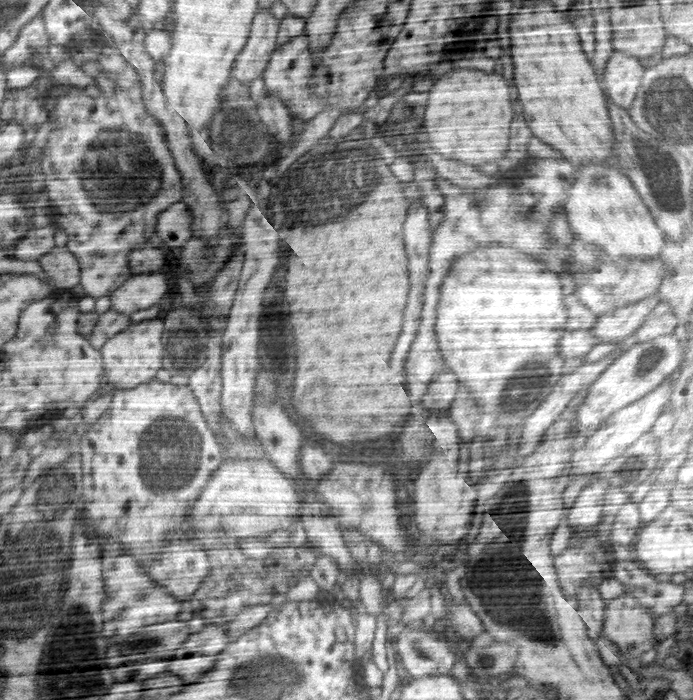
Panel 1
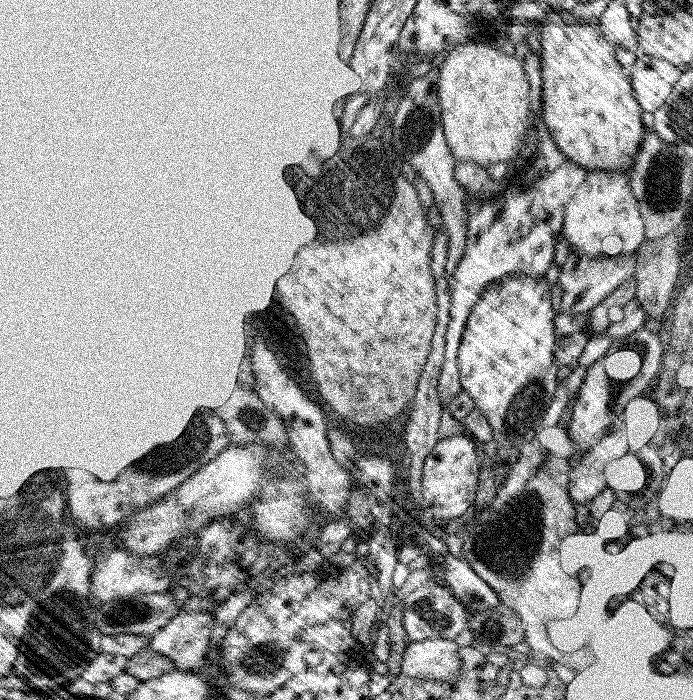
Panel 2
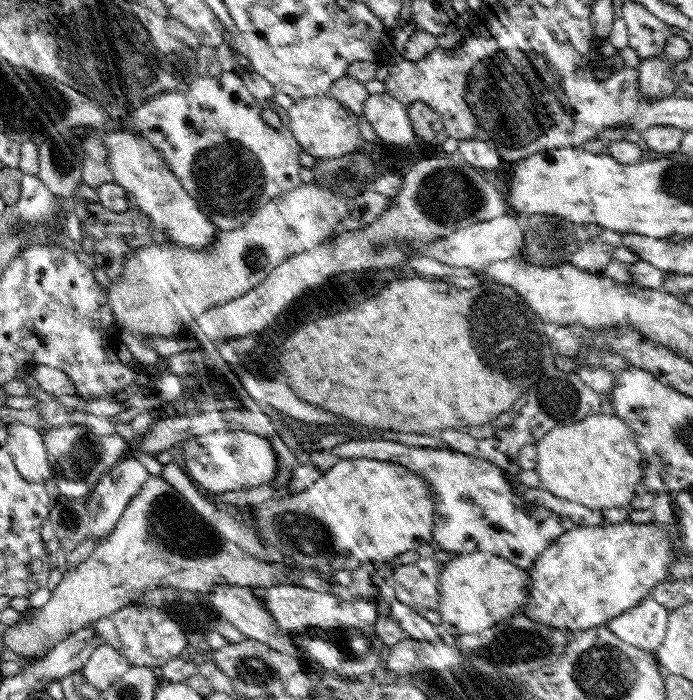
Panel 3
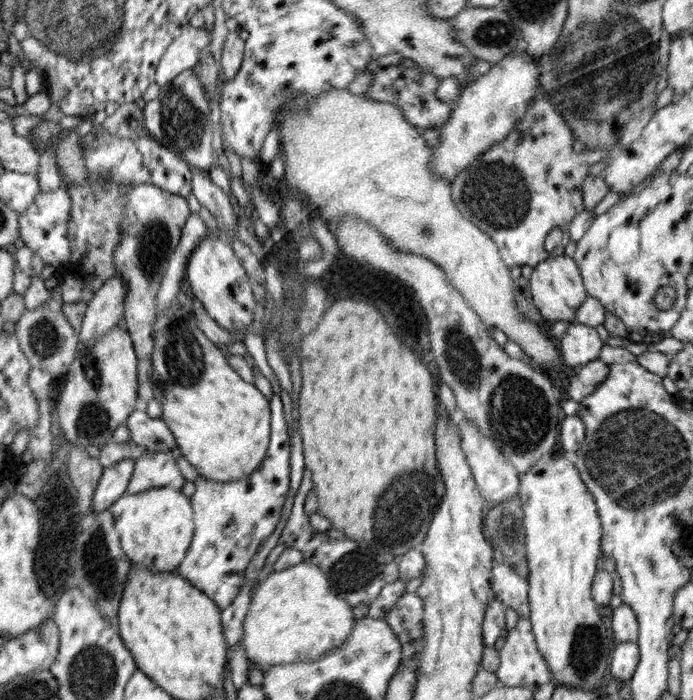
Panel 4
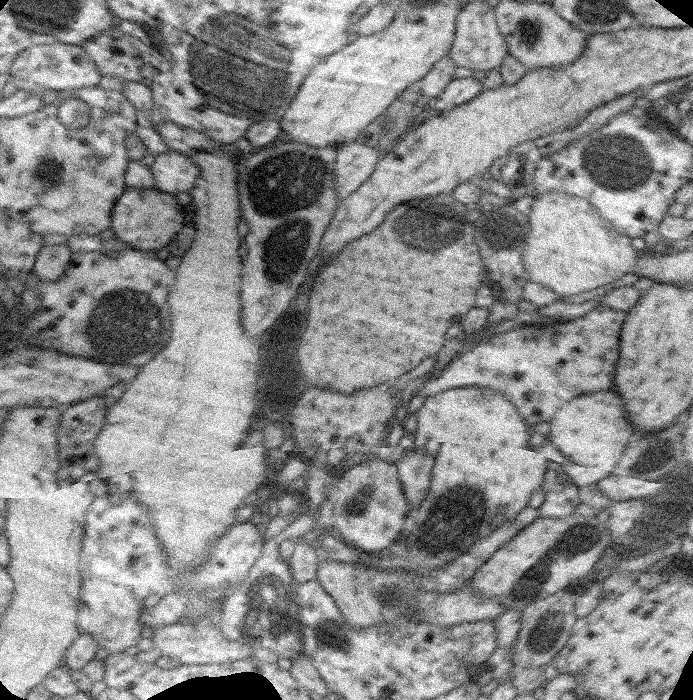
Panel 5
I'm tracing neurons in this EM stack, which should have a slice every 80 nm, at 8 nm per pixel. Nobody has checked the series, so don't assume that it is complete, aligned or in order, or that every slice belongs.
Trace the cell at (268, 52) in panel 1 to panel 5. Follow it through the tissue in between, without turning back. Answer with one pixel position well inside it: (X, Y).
(479, 45)

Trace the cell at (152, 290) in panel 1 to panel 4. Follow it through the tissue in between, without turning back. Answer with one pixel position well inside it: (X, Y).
(581, 341)

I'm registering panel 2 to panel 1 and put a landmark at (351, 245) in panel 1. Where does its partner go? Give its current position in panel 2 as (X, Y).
(369, 275)

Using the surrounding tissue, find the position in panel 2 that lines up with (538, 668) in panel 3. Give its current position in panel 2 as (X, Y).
(686, 176)

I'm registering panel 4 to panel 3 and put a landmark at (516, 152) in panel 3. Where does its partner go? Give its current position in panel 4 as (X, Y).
(583, 469)

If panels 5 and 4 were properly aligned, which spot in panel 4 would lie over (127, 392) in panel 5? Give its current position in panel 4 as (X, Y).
(435, 152)

